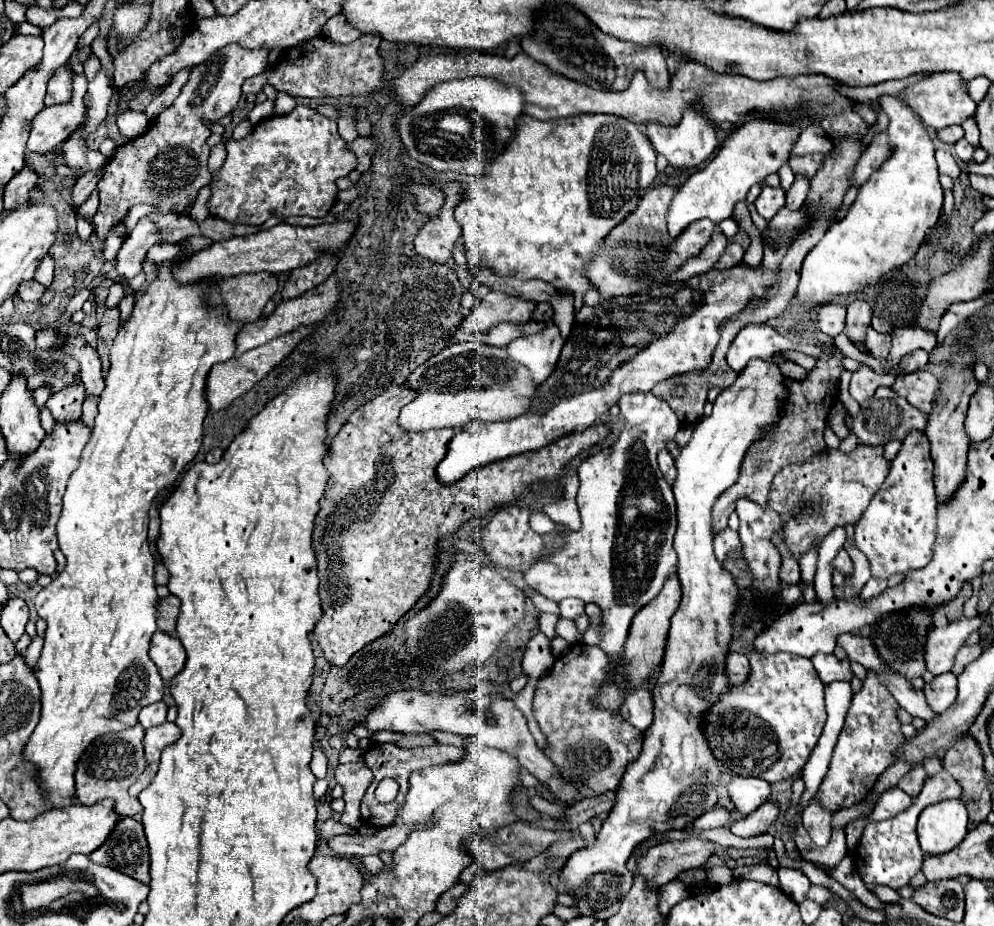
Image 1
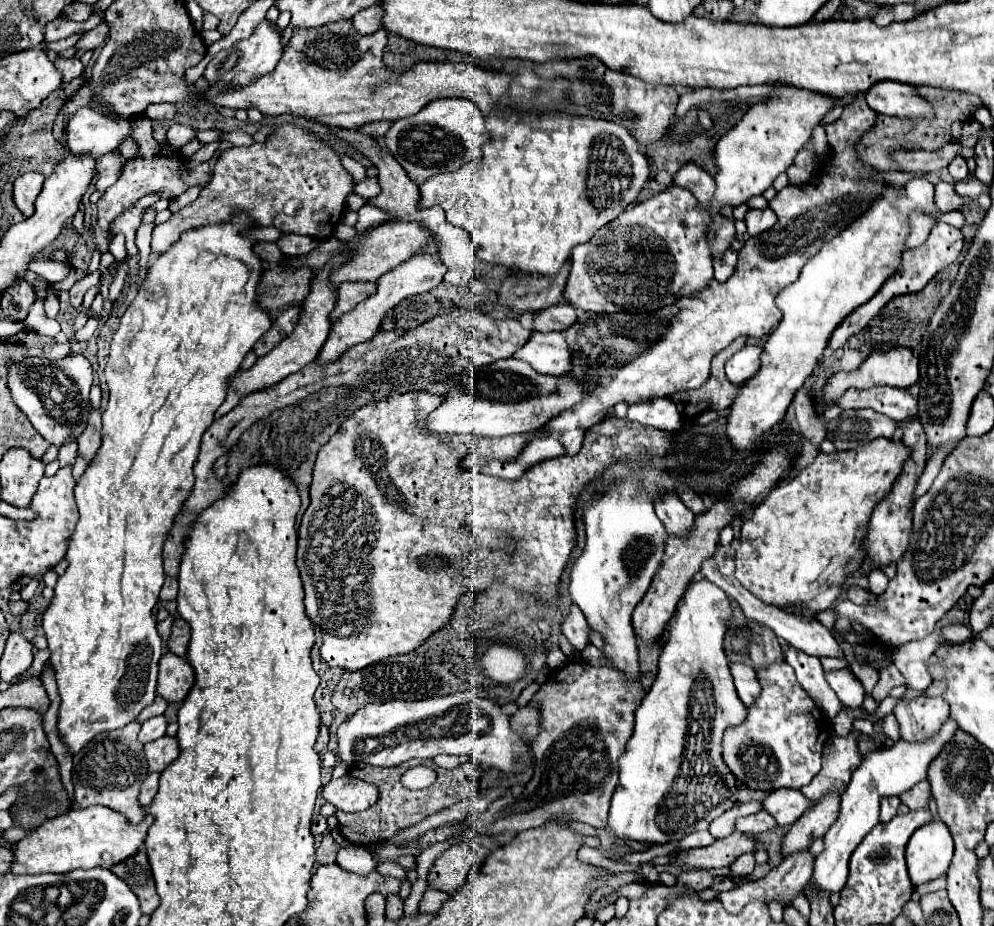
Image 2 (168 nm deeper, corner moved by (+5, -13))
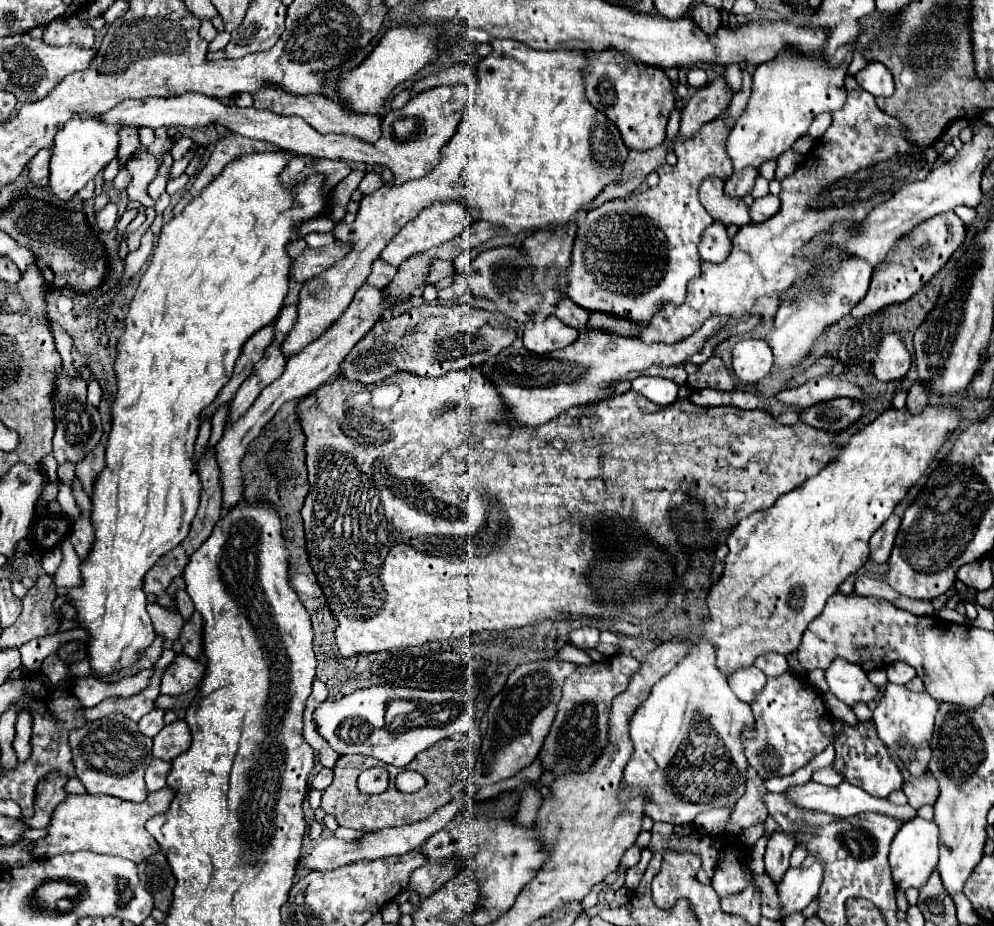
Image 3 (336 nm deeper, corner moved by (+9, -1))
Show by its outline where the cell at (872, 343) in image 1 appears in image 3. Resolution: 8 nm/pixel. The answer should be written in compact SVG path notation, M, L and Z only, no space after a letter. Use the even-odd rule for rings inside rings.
M887 334L887 338L881 340L877 358L873 362L875 378L881 382L901 380L909 372L909 366L911 366L911 354L907 352L899 334Z

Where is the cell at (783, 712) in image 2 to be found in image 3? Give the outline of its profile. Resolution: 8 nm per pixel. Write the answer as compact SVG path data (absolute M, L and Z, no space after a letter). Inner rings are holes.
M791 670L781 676L767 676L767 684L751 704L755 714L753 728L745 728L741 744L749 766L761 776L789 776L807 766L811 758L821 754L833 736L833 726L823 700L823 694L815 692L805 680Z

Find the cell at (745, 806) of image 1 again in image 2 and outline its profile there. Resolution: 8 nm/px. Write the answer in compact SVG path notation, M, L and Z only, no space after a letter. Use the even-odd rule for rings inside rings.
M795 788L769 792L765 798L765 810L775 816L781 828L795 824L807 810L811 810L811 806L815 806L815 802L805 798L801 790Z

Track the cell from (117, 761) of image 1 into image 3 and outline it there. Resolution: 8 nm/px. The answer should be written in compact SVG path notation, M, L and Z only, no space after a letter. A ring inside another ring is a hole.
M109 714L101 720L85 722L81 728L69 732L69 744L73 752L77 778L83 782L89 794L107 794L129 802L143 802L147 788L143 772L151 762L151 738L137 732L137 722Z

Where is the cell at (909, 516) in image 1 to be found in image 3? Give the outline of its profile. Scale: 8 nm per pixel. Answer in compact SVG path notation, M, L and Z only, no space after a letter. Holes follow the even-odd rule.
M919 384L911 386L911 390L909 390L909 394L907 394L907 410L909 410L911 414L919 414L919 412L923 412L923 408L927 406L927 402L929 402L927 390L923 390L923 386L919 386Z

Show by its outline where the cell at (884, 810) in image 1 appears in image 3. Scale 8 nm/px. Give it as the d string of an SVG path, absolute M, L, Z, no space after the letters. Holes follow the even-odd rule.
M859 722L859 726L845 726L845 730L839 734L835 740L835 762L833 766L847 776L847 782L853 786L863 788L865 792L877 796L877 798L887 798L893 790L899 790L903 786L903 776L895 762L891 760L885 744L877 738L875 728L871 722Z

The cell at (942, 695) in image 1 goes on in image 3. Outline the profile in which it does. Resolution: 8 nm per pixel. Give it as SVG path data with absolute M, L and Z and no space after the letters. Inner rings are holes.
M889 684L879 700L879 708L873 712L873 724L879 730L879 738L895 750L895 754L905 762L911 776L927 772L927 762L931 758L931 734L935 728L935 714L939 702L927 692L911 692L903 684Z

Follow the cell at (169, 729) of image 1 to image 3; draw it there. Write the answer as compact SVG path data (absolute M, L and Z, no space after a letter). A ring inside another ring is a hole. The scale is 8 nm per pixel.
M177 720L169 726L165 726L155 738L153 738L153 756L161 760L171 760L185 752L191 744L191 732L185 720Z

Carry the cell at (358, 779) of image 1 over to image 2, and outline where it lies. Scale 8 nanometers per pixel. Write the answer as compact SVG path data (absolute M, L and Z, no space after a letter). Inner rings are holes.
M351 776L331 780L329 784L325 784L321 794L327 802L331 802L337 810L343 812L361 812L379 800L377 786L367 784L363 780L355 780Z

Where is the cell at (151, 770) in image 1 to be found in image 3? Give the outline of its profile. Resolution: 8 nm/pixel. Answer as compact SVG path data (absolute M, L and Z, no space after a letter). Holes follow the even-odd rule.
M157 758L151 760L149 768L145 770L145 784L147 784L149 792L157 792L157 790L165 788L165 778L167 778L169 768L171 768L169 762L163 762Z

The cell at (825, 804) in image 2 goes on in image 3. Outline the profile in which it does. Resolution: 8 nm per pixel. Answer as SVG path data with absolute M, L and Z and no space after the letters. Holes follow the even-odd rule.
M775 830L767 842L767 852L765 852L765 872L779 882L779 878L787 872L789 868L789 856L797 846L797 838L791 832Z

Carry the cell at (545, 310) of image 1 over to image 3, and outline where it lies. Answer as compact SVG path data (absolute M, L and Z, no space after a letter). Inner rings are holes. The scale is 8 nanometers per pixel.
M563 296L557 306L555 306L555 312L553 312L561 322L565 322L567 326L573 326L577 330L585 328L587 324L587 318L589 318L589 312L581 306L577 306L575 302L571 302L567 296Z

